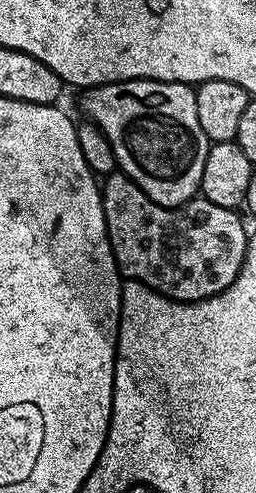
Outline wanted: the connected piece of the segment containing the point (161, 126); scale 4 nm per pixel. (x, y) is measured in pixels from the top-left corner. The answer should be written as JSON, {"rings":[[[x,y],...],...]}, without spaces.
{"rings":[[[117,80],[113,84],[100,84],[88,88],[82,93],[83,108],[87,111],[86,119],[96,124],[105,134],[105,138],[113,146],[116,165],[140,188],[153,202],[172,210],[184,205],[189,200],[196,199],[201,182],[201,170],[205,170],[205,158],[209,141],[205,130],[201,130],[201,122],[197,122],[197,102],[195,101],[195,88],[190,84],[179,84],[176,80]]]}

